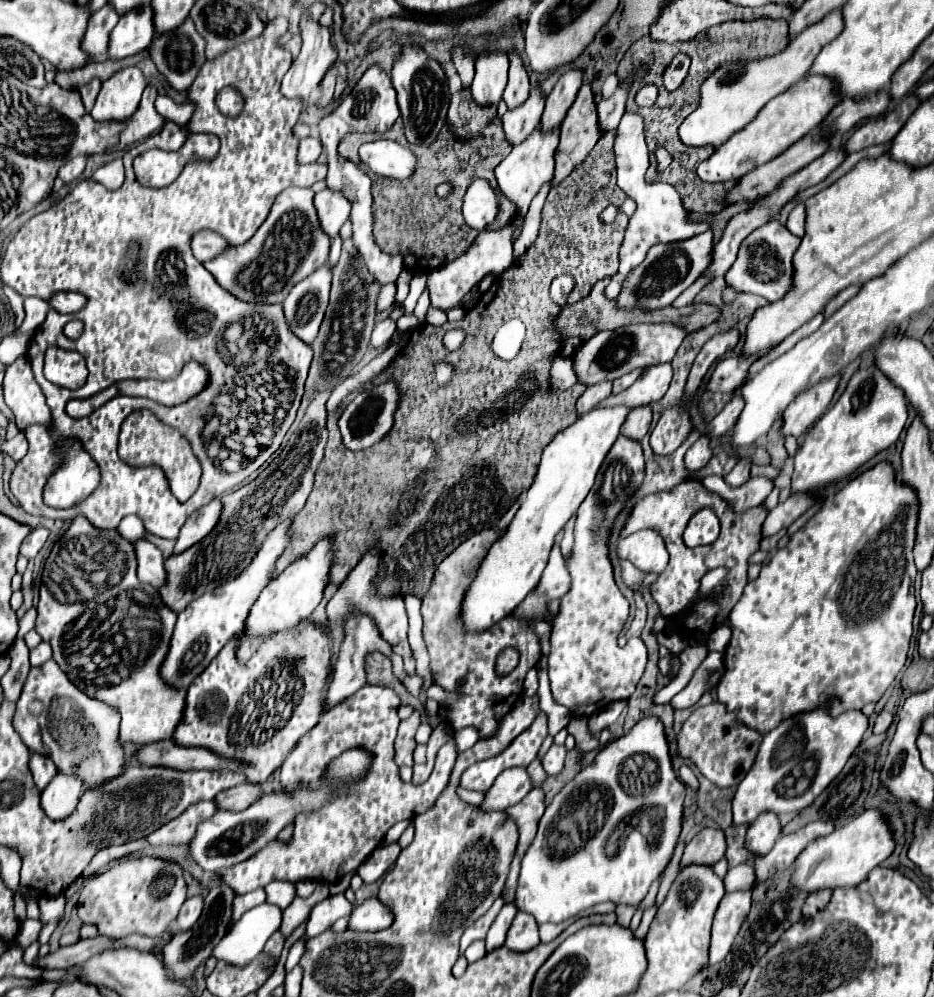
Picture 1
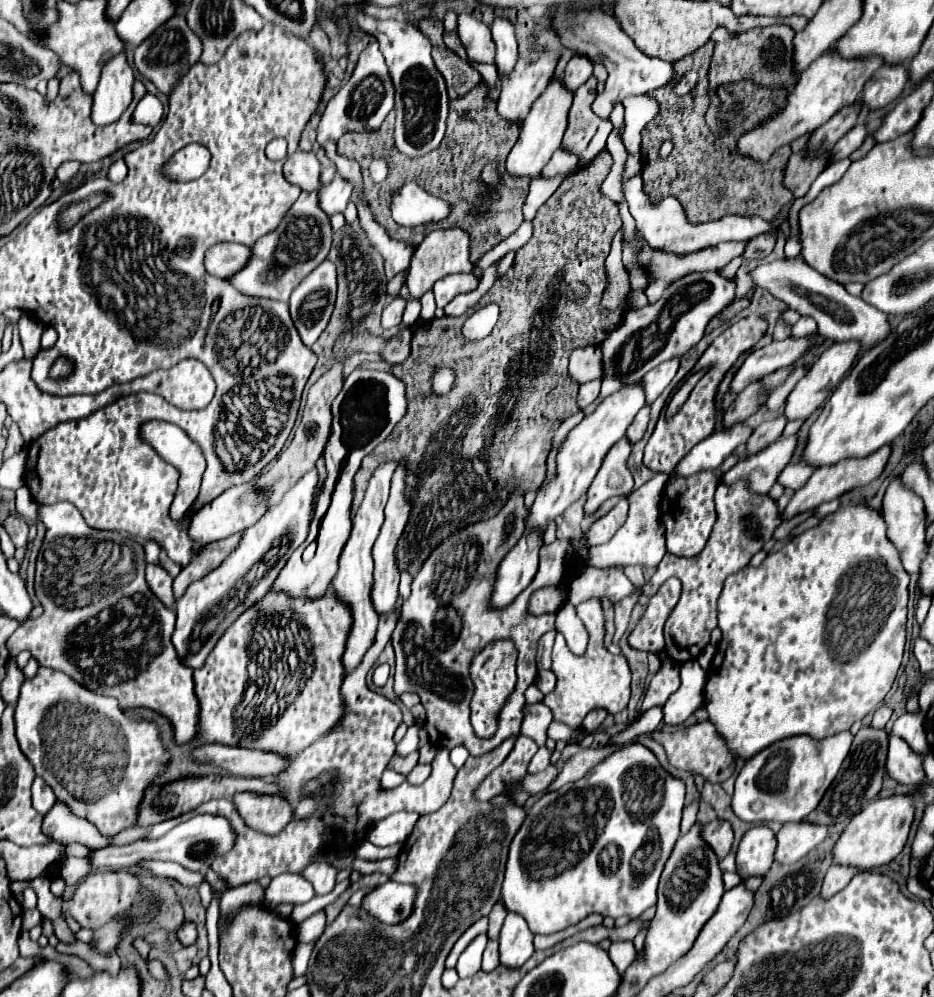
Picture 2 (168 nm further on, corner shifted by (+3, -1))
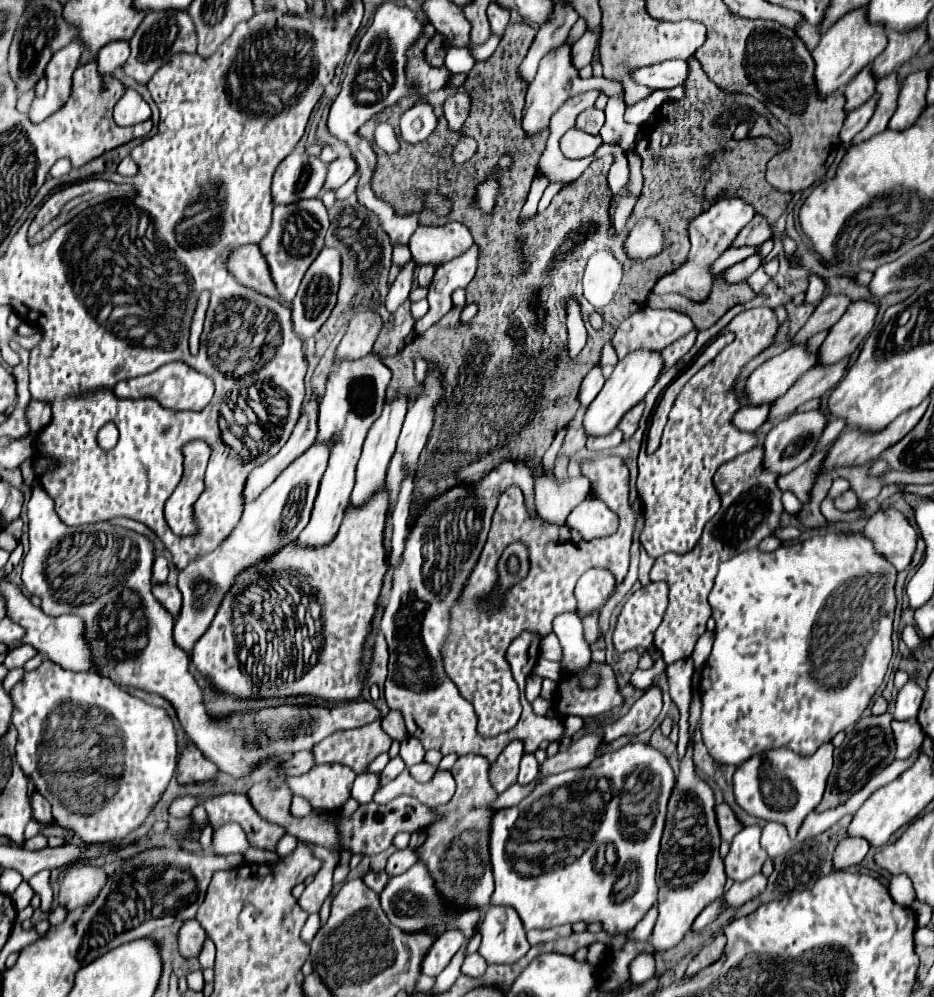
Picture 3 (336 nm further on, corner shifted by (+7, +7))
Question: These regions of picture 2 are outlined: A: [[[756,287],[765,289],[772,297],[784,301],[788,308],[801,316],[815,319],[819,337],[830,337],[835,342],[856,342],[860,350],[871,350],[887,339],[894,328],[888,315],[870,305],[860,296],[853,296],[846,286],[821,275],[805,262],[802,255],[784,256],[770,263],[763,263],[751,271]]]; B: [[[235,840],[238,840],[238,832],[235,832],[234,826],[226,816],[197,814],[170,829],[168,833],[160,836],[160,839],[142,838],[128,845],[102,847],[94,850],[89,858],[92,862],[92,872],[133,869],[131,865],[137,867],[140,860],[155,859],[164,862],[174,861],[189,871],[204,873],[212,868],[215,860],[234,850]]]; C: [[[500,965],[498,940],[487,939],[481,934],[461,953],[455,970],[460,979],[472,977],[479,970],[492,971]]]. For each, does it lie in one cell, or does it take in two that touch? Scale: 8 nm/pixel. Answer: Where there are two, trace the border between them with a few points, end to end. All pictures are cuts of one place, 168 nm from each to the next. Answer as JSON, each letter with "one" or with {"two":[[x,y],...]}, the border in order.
{"A":"one","B":"one","C":{"two":[[487,939],[481,955],[481,969]]}}

